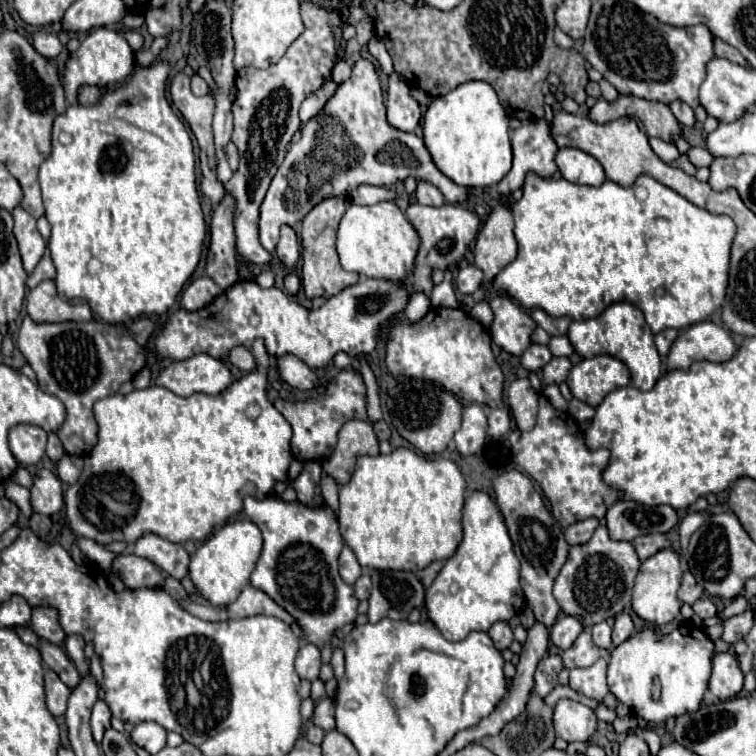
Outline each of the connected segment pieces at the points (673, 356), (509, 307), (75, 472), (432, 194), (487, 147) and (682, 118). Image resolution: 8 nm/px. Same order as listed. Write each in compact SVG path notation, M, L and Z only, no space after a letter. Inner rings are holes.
M701 321L679 333L665 357L665 365L667 371L687 371L693 361L727 361L735 355L735 349L737 345L727 329L711 321Z
M499 295L491 305L495 315L489 327L493 343L511 355L521 355L531 345L529 335L535 329L535 321L507 295Z
M65 455L57 463L57 473L67 485L73 485L81 475L81 467L83 467L83 459L79 455Z
M419 181L417 183L415 201L419 201L421 205L435 205L435 207L439 207L439 205L445 203L441 191L437 187L433 187L429 181Z
M469 81L433 99L423 117L423 141L443 175L463 187L489 187L511 169L509 117L495 89L485 81Z
M673 101L671 105L671 111L673 111L673 115L677 117L677 121L681 123L681 125L695 125L695 113L693 113L693 109L687 105L687 103L681 103L681 101Z

